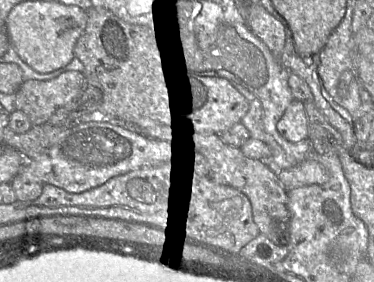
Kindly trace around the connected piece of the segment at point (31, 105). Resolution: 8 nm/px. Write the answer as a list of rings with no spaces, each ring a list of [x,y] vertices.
[[[66,71],[51,80],[27,80],[16,92],[16,108],[25,113],[34,126],[43,125],[48,123],[57,109],[72,102],[84,87],[85,75],[79,71]]]

